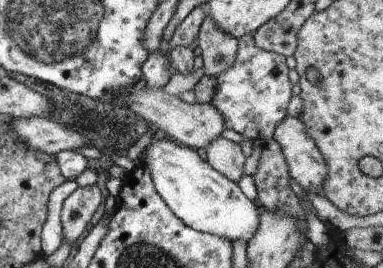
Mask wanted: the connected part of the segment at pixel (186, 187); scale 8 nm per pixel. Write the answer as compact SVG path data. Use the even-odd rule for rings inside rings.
M159 134L141 153L141 162L149 169L157 193L185 225L232 242L248 242L255 235L259 227L260 209L245 197L237 183L213 169L191 147L179 145Z

